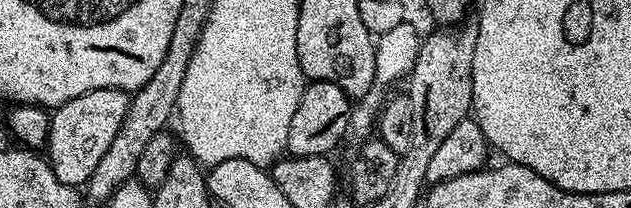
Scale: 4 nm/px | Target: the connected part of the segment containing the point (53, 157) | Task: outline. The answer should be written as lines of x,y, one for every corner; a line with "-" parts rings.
93,89
54,108
50,116
51,127
47,130
45,158
57,181
76,189
87,184
101,157
105,157
105,149
109,149
113,137
117,137
117,129
121,129
121,121
125,121
128,102
128,92

